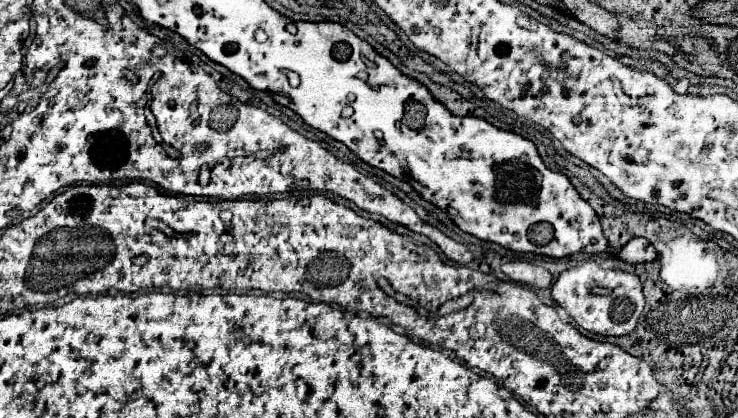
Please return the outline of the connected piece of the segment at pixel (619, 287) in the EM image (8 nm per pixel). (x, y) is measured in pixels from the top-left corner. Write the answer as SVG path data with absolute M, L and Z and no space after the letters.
M582 261L580 265L560 273L552 285L552 299L586 331L598 335L628 335L634 331L644 309L642 283L634 273L602 269L596 261Z

